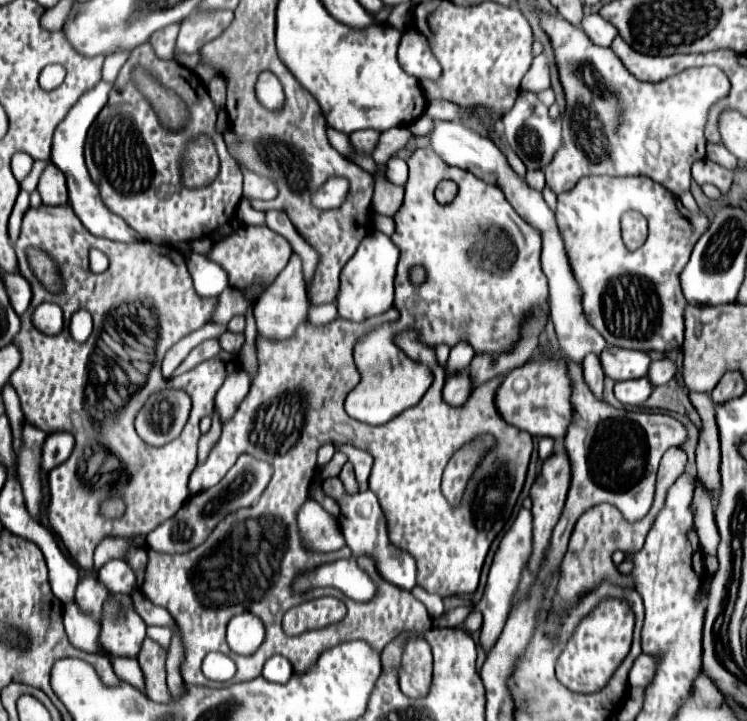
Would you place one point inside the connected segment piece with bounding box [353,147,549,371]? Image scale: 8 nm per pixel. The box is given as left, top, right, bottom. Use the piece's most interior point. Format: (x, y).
(460, 300)

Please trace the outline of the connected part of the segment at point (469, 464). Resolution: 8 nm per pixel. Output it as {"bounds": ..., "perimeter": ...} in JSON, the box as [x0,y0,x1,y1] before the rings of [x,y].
{"bounds":[441,435,493,505],"perimeter":[[[481,435],[481,437],[477,437],[473,443],[465,445],[463,449],[459,449],[459,451],[451,457],[451,461],[449,461],[447,467],[445,467],[443,483],[441,483],[441,489],[443,489],[443,495],[447,497],[447,501],[451,501],[453,505],[459,503],[467,479],[471,477],[471,473],[475,471],[477,463],[479,463],[481,457],[483,457],[483,453],[485,453],[491,445],[493,445],[491,437],[489,437],[489,435]]]}

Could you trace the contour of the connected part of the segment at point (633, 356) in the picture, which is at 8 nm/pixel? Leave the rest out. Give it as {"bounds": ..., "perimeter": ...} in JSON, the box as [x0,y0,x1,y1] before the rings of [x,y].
{"bounds":[599,347,651,381],"perimeter":[[[605,347],[599,355],[603,371],[613,381],[627,381],[627,379],[641,379],[647,375],[651,357],[643,351],[619,349],[619,347]]]}

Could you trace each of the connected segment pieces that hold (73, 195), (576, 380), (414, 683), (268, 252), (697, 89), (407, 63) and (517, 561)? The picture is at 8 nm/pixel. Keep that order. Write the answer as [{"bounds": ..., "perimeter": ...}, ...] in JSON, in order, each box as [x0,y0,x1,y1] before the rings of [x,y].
[{"bounds":[51,81,141,243],"perimeter":[[[99,81],[91,91],[87,91],[71,109],[71,113],[61,121],[61,125],[55,131],[53,137],[53,151],[51,151],[51,163],[55,163],[67,179],[67,189],[69,189],[69,205],[75,211],[75,215],[79,217],[79,221],[83,223],[83,227],[91,233],[91,235],[99,235],[99,237],[107,237],[111,241],[121,241],[121,243],[135,243],[141,241],[139,235],[135,235],[135,231],[131,231],[131,227],[115,213],[111,213],[101,197],[99,197],[99,189],[97,185],[91,181],[87,167],[85,167],[85,159],[83,159],[83,145],[85,145],[85,135],[91,127],[91,123],[95,121],[95,117],[99,115],[99,111],[105,107],[109,93],[111,93],[113,83],[109,81]]]},{"bounds":[543,359,687,571],"perimeter":[[[567,359],[569,375],[573,379],[573,405],[575,417],[565,435],[565,451],[571,461],[571,487],[563,515],[553,531],[551,547],[547,551],[543,571],[557,567],[567,551],[573,525],[583,511],[599,503],[615,505],[627,521],[637,521],[647,515],[653,503],[655,491],[655,469],[659,467],[661,455],[669,447],[681,447],[687,441],[687,429],[675,417],[663,413],[639,413],[617,409],[597,399],[583,381],[581,365]]]},{"bounds":[399,639,433,699],"perimeter":[[[413,639],[407,643],[403,653],[403,663],[399,669],[399,687],[409,699],[419,699],[427,695],[431,687],[433,656],[431,647],[423,639]]]},{"bounds":[207,225,293,289],"perimeter":[[[243,225],[235,233],[231,233],[229,237],[217,241],[207,257],[213,259],[215,263],[219,263],[227,271],[231,287],[243,289],[243,287],[249,287],[251,283],[257,283],[257,281],[267,288],[279,274],[275,268],[272,267],[271,270],[271,265],[283,265],[285,267],[289,263],[291,255],[293,255],[293,249],[291,249],[289,241],[285,237],[281,237],[279,233],[271,231],[269,227]]]},{"bounds":[541,13,731,195],"perimeter":[[[541,13],[541,27],[551,37],[567,97],[567,109],[563,113],[565,145],[557,151],[555,159],[545,169],[547,185],[551,191],[561,195],[575,187],[575,183],[585,175],[647,175],[657,177],[657,183],[675,195],[689,191],[691,165],[705,157],[705,125],[709,111],[731,89],[727,75],[719,67],[697,67],[685,69],[679,75],[659,83],[645,83],[635,79],[611,49],[593,45],[583,29],[573,27],[559,15]]]},{"bounds":[399,29,441,79],"perimeter":[[[415,29],[405,31],[401,37],[399,63],[407,73],[419,79],[437,79],[441,75],[441,65],[433,57],[427,39]]]},{"bounds":[475,509,531,651],"perimeter":[[[521,509],[517,519],[513,521],[511,529],[501,539],[501,545],[499,545],[499,549],[495,553],[495,559],[493,559],[493,565],[491,565],[491,571],[489,571],[489,581],[487,581],[487,587],[485,587],[485,595],[475,605],[475,609],[481,611],[481,615],[483,615],[481,645],[485,647],[485,651],[489,651],[497,643],[497,639],[499,639],[499,635],[503,631],[503,625],[505,625],[509,609],[511,609],[511,599],[513,599],[513,595],[517,591],[519,573],[521,573],[523,565],[527,563],[529,553],[531,553],[531,511]]]}]

